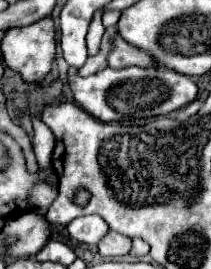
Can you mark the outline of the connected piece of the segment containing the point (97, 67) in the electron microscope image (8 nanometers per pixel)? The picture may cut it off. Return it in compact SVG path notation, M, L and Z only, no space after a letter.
M112 26L112 28L108 28L108 30L104 32L104 38L102 38L102 46L100 46L98 56L86 60L86 64L80 68L80 76L88 76L88 74L94 74L94 72L100 72L100 70L106 68L106 56L108 56L108 50L110 50L108 38L110 38L112 32L116 32L116 26Z

